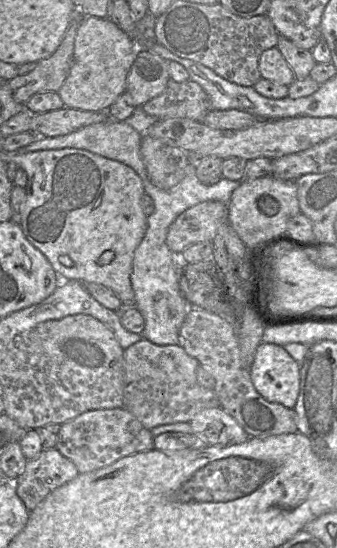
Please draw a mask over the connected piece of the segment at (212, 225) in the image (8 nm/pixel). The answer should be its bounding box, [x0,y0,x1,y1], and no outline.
[166,200,228,254]

